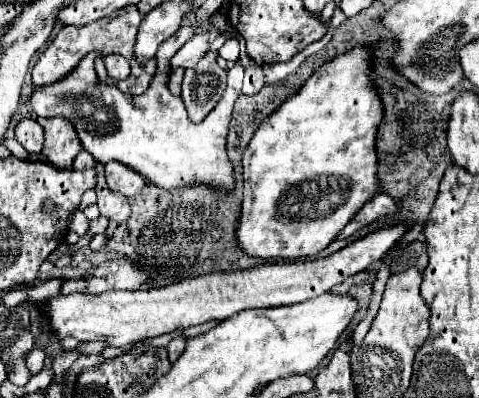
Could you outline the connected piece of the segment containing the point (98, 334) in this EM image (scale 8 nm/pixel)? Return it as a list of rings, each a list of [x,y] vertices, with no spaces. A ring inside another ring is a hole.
[[[405,224],[379,228],[327,258],[289,264],[263,264],[261,268],[253,268],[249,272],[237,272],[237,276],[217,276],[217,272],[213,272],[209,276],[183,280],[179,284],[165,288],[135,292],[111,290],[99,296],[59,294],[51,300],[51,304],[47,304],[45,314],[57,338],[75,336],[79,342],[103,340],[111,346],[135,344],[151,336],[187,330],[189,326],[197,326],[209,320],[225,320],[241,310],[273,308],[321,296],[329,292],[333,286],[341,284],[345,278],[361,270],[367,270],[369,266],[379,262],[385,256],[385,252],[389,252],[389,248],[393,248],[395,242],[405,234],[405,230],[407,230]]]

